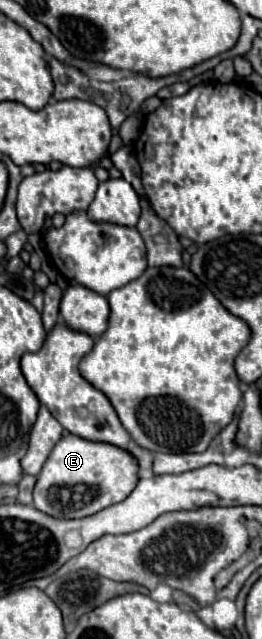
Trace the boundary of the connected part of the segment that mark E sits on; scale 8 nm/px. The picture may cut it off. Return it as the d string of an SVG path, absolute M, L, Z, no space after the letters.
M66 434L50 452L34 488L34 506L54 518L84 518L112 504L118 504L138 484L138 460L128 450L106 446L106 442L86 442L76 434Z

